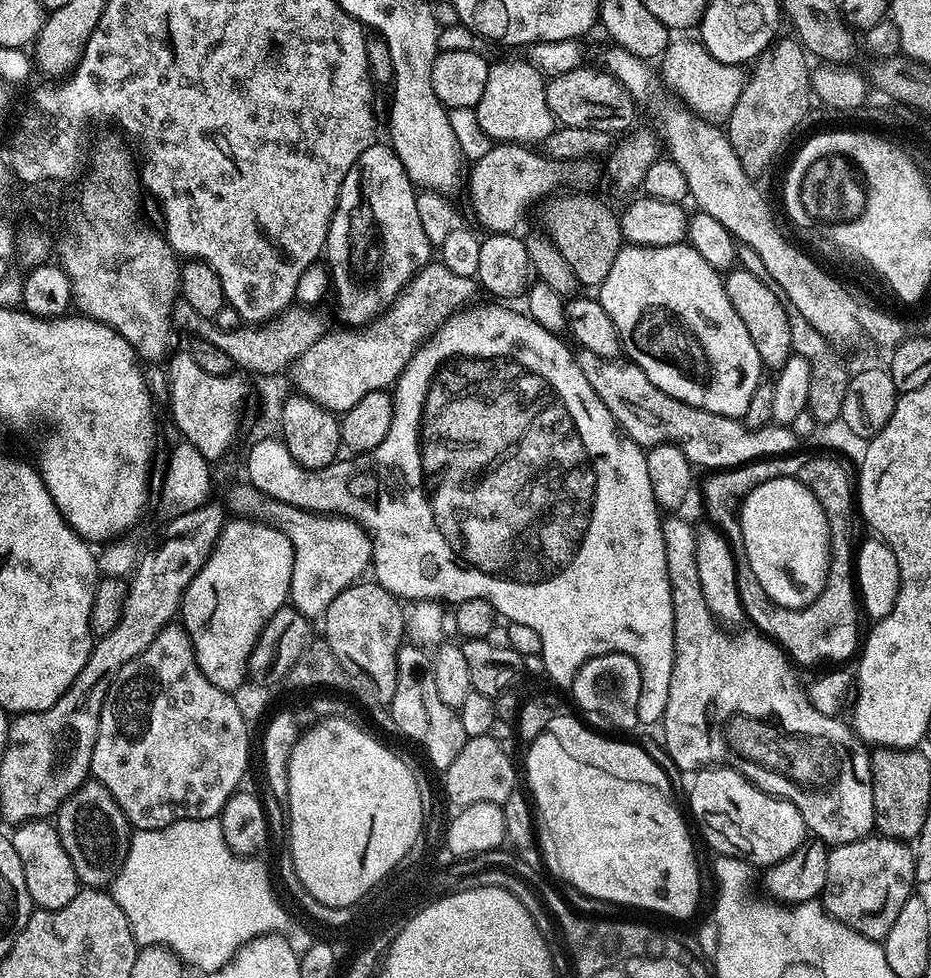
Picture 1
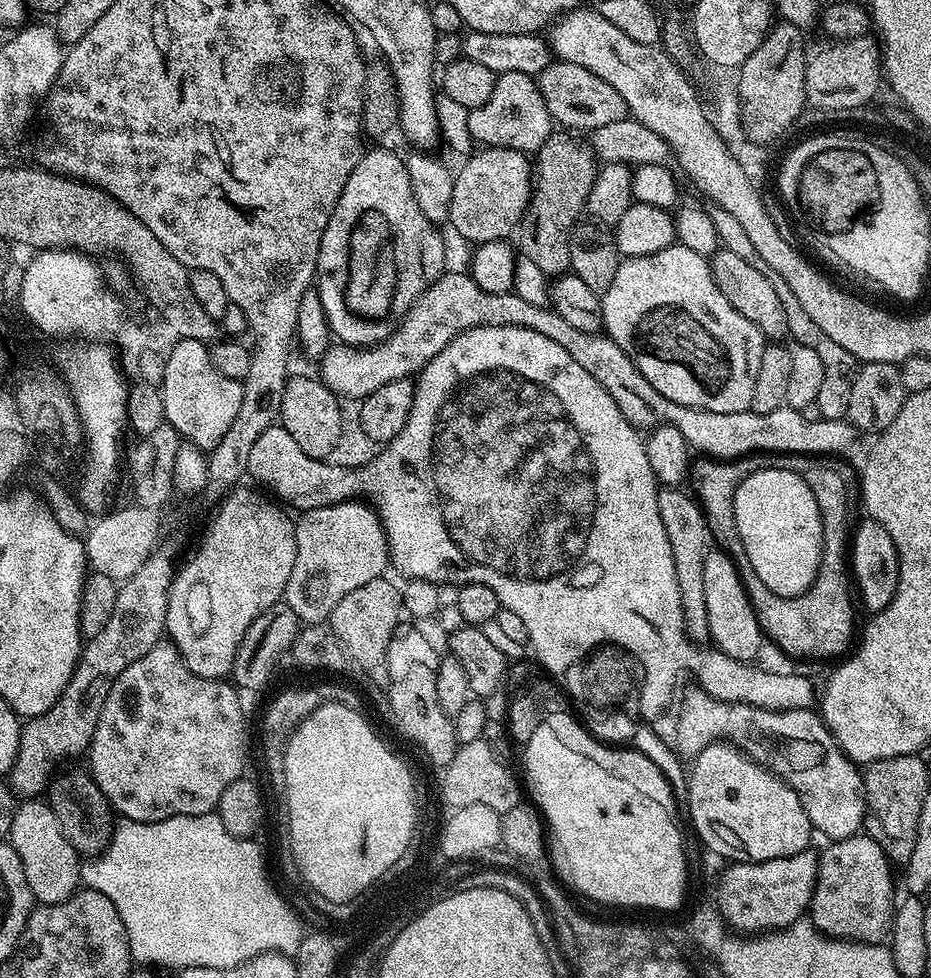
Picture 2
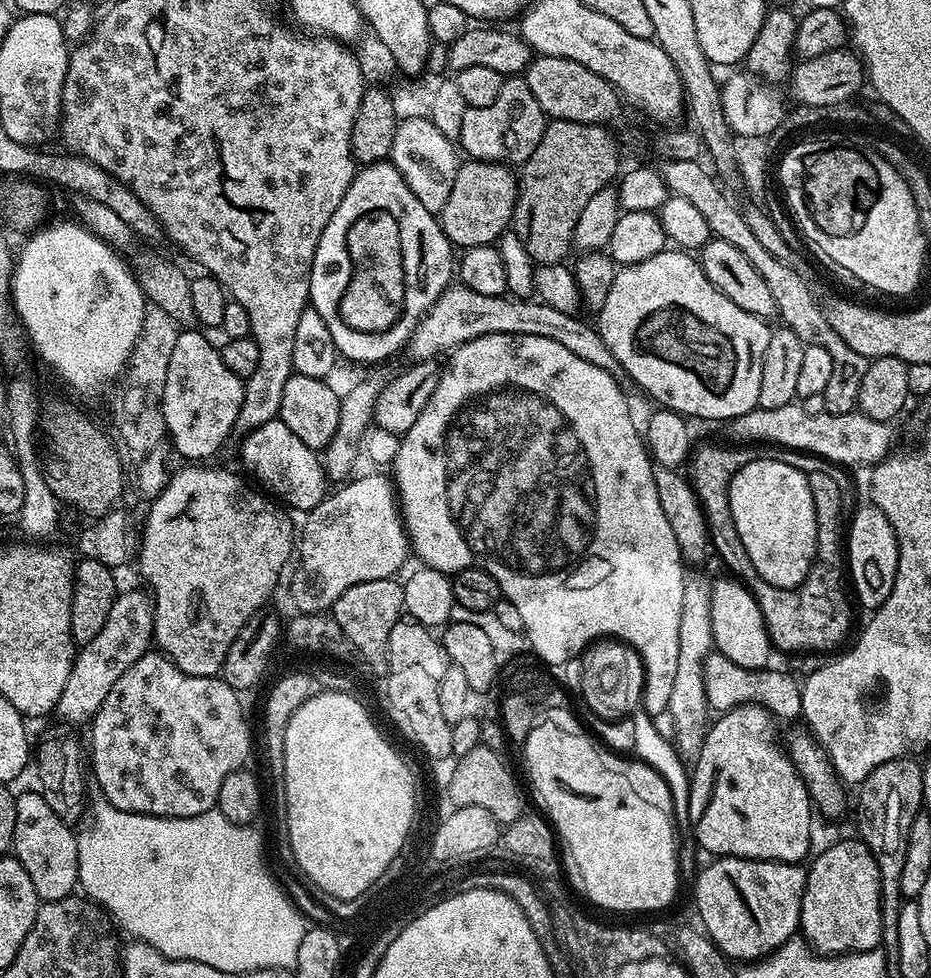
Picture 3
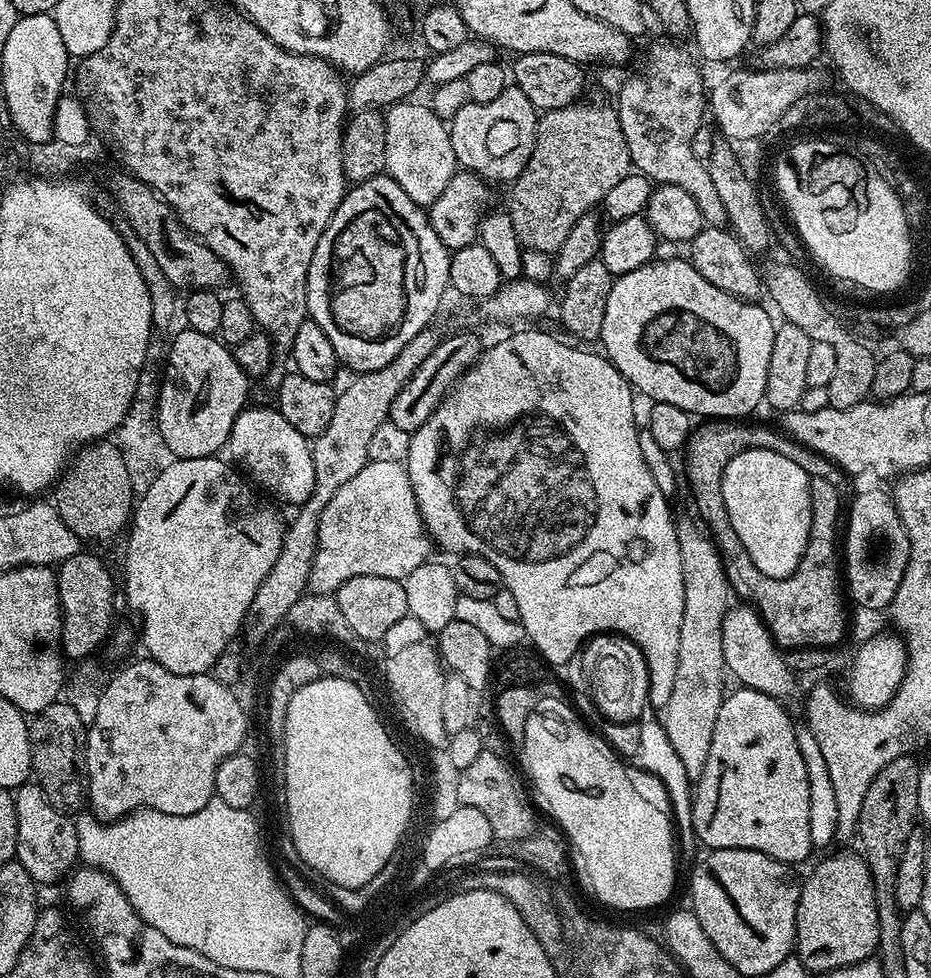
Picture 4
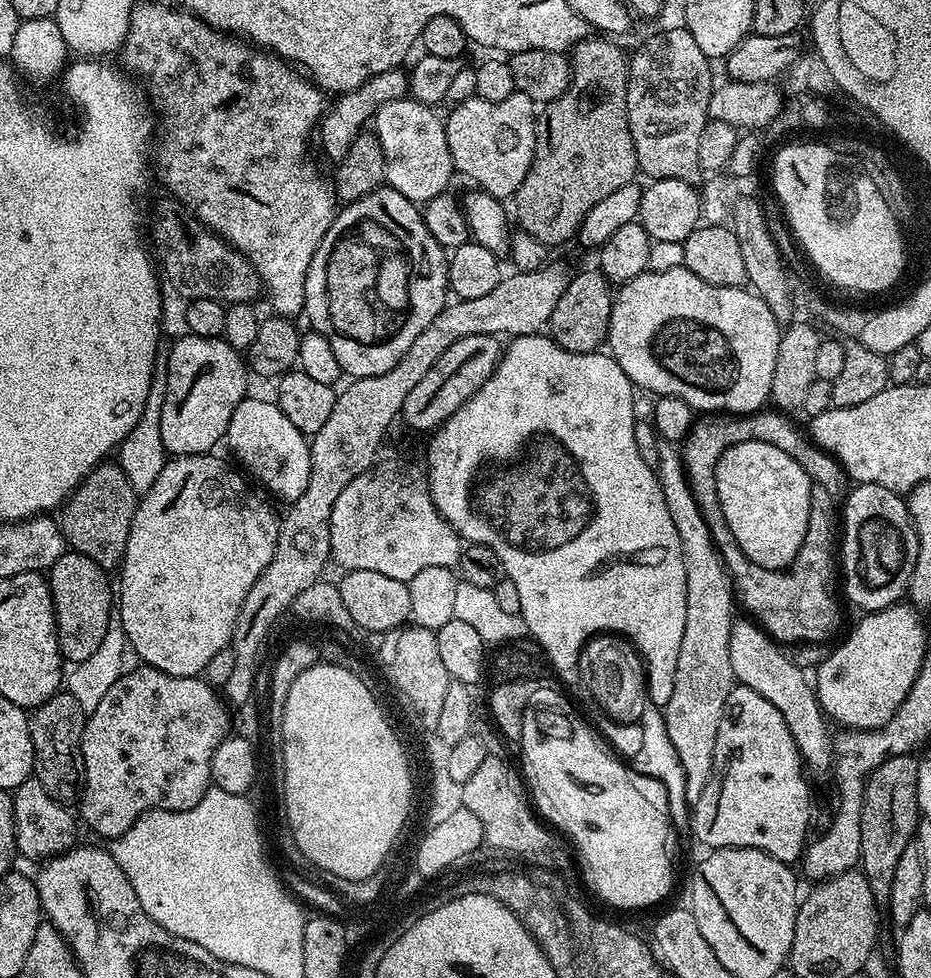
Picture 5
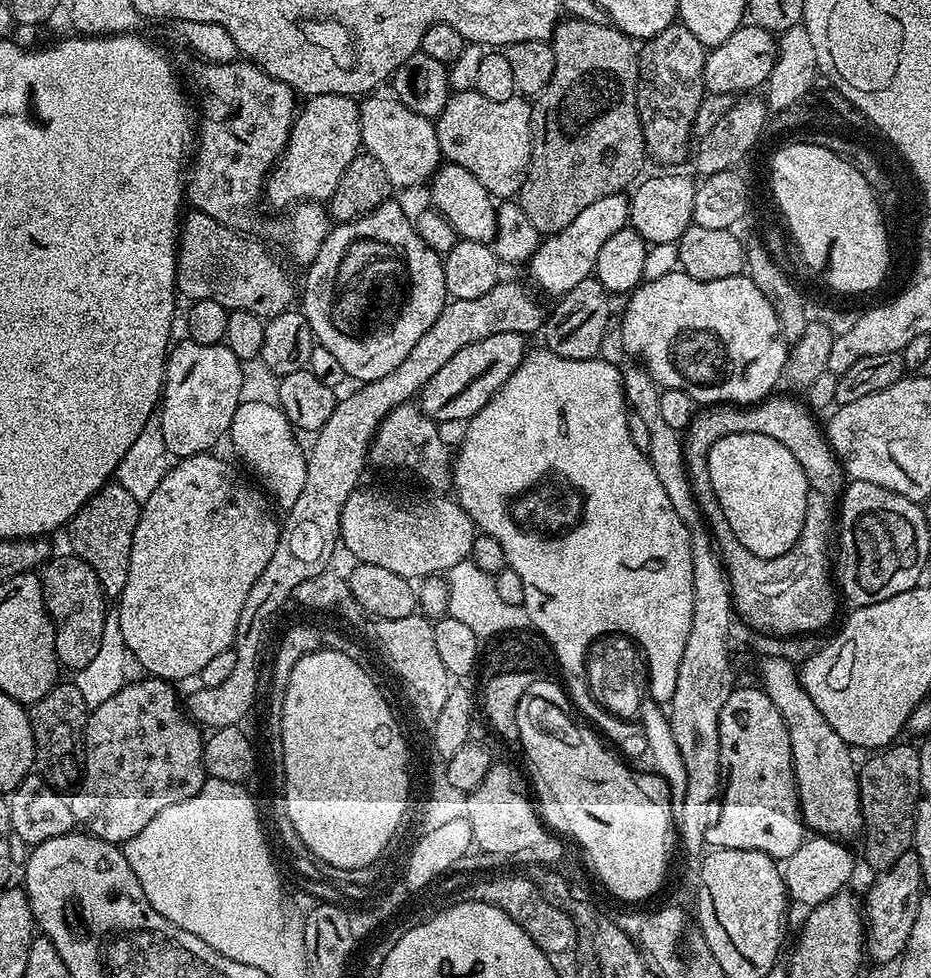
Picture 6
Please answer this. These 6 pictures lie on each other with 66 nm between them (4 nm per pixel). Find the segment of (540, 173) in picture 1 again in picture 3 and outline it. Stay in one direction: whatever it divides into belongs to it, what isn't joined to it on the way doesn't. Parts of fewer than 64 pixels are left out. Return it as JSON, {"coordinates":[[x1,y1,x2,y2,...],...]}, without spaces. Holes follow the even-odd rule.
{"coordinates":[[465,159,456,169,450,198,446,198,446,206,438,214,440,229,450,243,460,250,477,248,483,244,495,245,500,235,509,231,517,191,518,180,509,165]]}

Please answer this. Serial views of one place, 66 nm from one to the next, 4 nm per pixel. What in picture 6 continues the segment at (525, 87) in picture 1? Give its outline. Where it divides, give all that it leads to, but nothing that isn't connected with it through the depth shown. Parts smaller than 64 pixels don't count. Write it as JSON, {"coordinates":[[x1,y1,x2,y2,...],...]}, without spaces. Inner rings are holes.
{"coordinates":[[475,90,452,92,434,123,440,154,445,161,470,170,493,198,512,198,519,193,532,157,532,106,527,99,515,95,505,100,491,100]]}

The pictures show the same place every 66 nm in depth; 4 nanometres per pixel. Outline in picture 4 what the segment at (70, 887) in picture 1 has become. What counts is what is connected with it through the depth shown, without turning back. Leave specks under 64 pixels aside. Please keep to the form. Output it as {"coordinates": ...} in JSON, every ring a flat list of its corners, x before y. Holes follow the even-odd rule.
{"coordinates":[[25,782,15,789,14,795,18,818,16,860,37,886,56,884,60,879,61,883,77,867,80,860,75,819,65,809,55,808,46,790,42,790,38,783]]}

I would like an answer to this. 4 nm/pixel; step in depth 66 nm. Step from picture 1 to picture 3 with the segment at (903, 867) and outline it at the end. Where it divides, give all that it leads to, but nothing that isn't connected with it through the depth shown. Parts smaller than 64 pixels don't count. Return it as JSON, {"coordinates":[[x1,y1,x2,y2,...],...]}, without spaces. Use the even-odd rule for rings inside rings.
{"coordinates":[[859,838,840,840,818,852,811,857,812,865,806,868,808,877,802,894,799,926,803,939,807,940,813,952,821,956,879,949,884,923,880,875,874,854]]}

